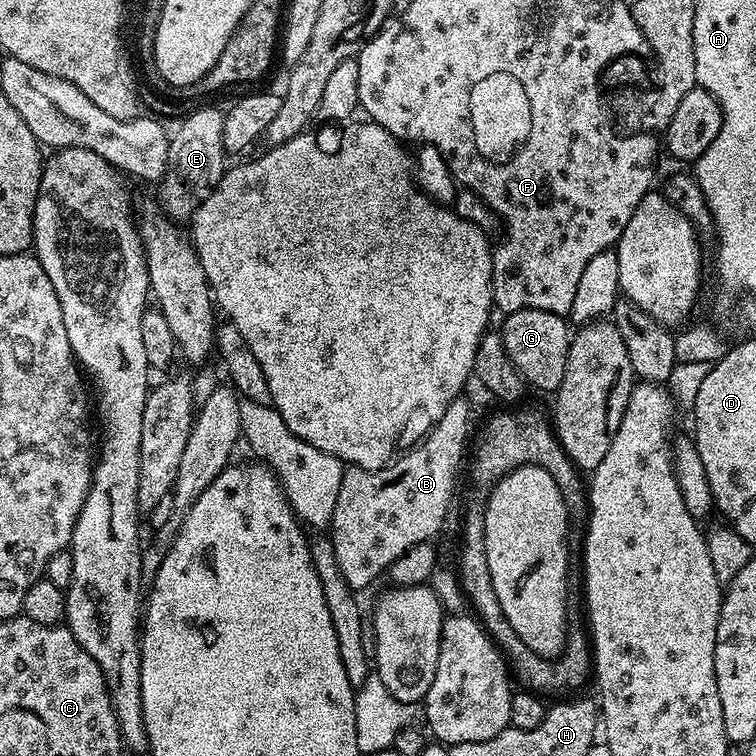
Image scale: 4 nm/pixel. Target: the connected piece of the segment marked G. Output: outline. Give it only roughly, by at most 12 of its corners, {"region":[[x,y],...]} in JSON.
{"region":[[546,310],[503,317],[504,353],[529,385],[555,393],[570,324]]}

